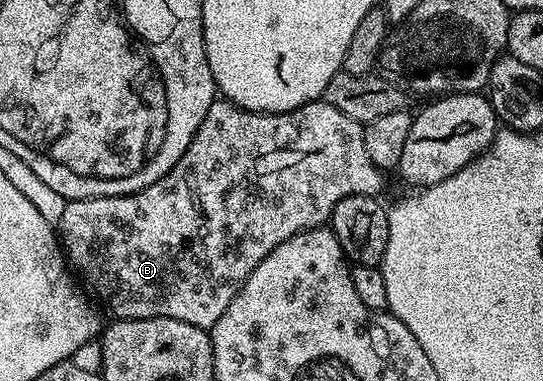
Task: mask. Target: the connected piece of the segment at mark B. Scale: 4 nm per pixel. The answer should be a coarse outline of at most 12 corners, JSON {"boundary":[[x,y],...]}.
{"boundary":[[215,99],[138,193],[66,203],[114,318],[212,330],[279,243],[382,196],[323,99]]}

